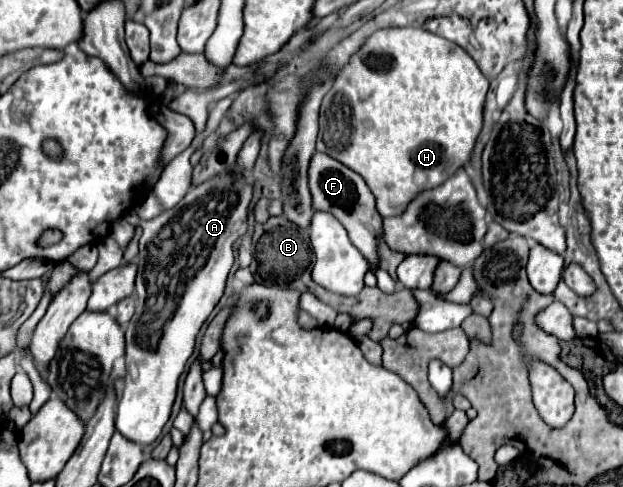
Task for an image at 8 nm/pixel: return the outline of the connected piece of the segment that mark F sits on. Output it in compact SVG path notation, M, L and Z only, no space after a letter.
M315 153L311 157L311 167L309 167L309 187L311 187L311 197L313 197L313 207L315 211L327 211L339 219L339 223L347 229L351 243L365 255L369 261L369 271L365 274L364 283L369 287L377 285L375 271L379 269L379 239L385 237L383 229L383 217L379 215L375 207L375 195L371 195L371 189L367 187L365 179L339 163L337 159L331 159L327 153Z

